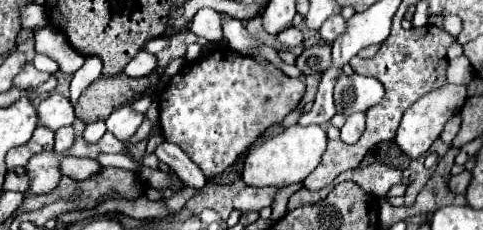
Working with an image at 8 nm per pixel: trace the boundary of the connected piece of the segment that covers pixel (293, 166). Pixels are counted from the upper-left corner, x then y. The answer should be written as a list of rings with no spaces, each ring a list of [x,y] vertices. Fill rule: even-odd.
[[[294,124],[282,134],[266,140],[260,146],[252,146],[244,158],[242,180],[246,186],[290,186],[304,182],[304,178],[318,166],[326,150],[326,130],[322,126]]]

